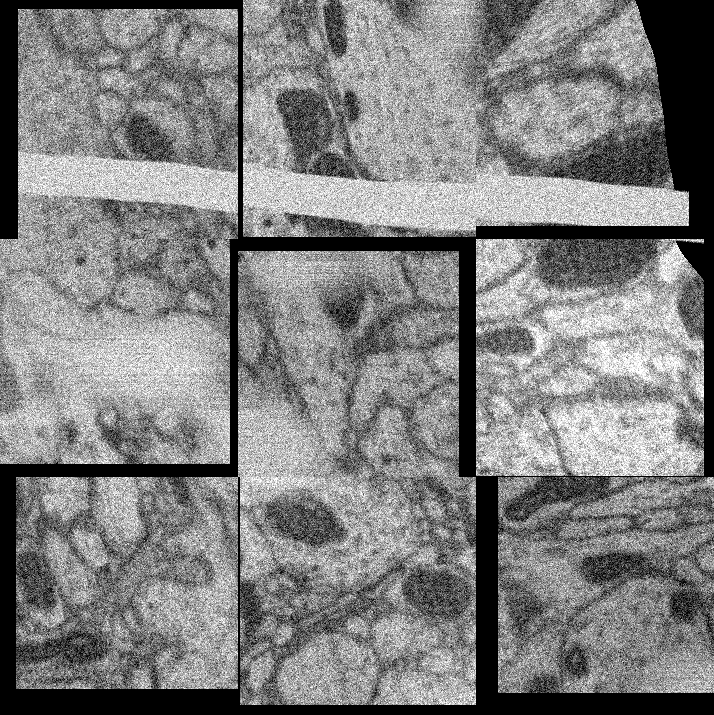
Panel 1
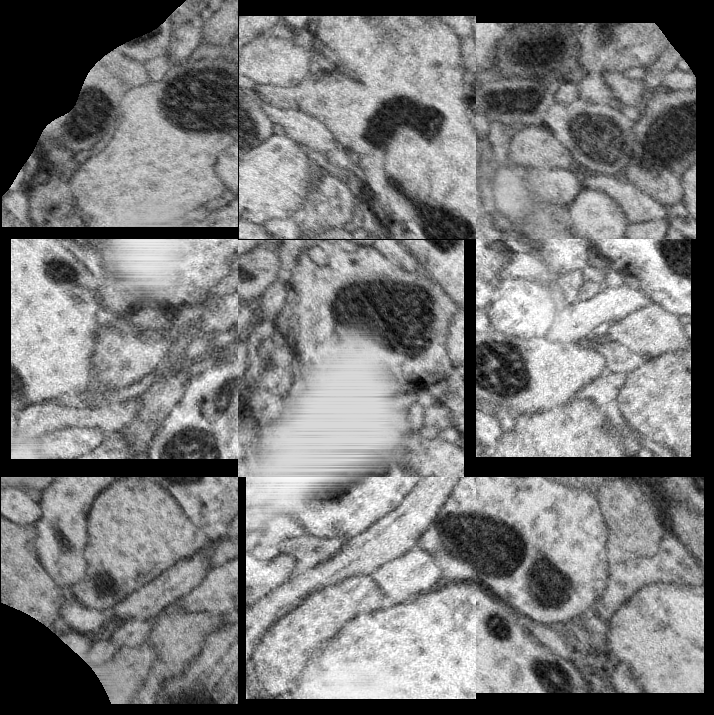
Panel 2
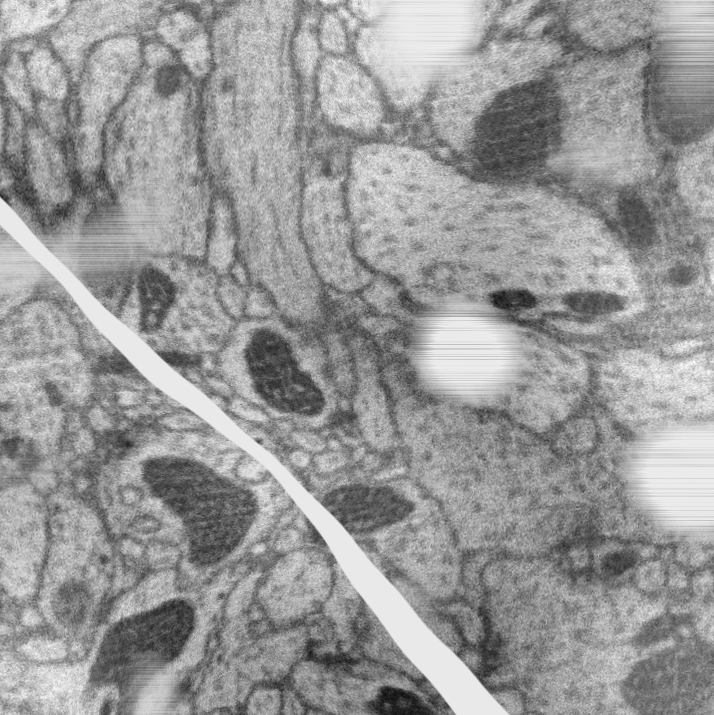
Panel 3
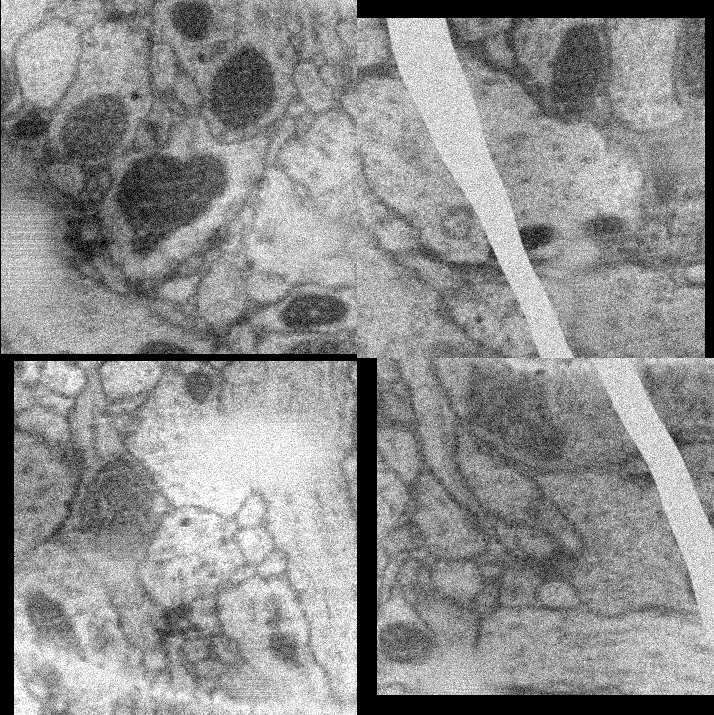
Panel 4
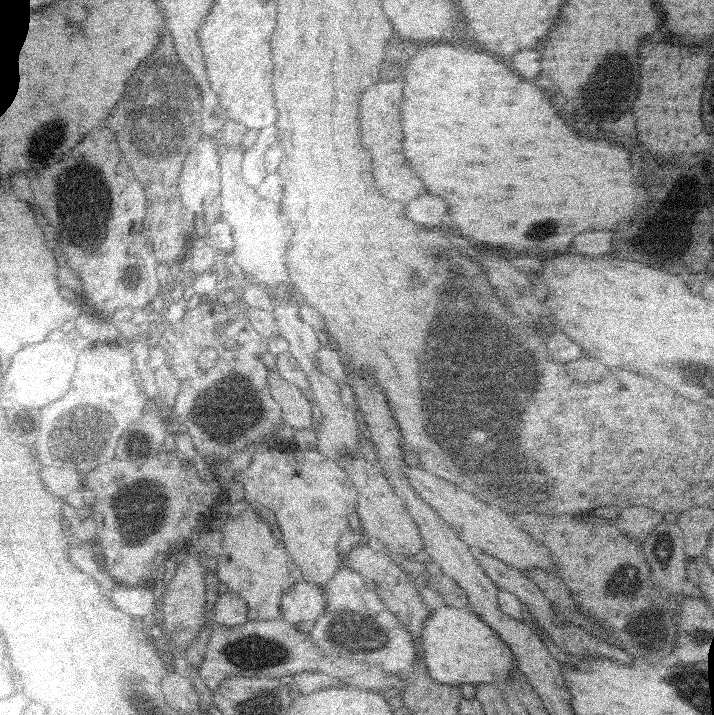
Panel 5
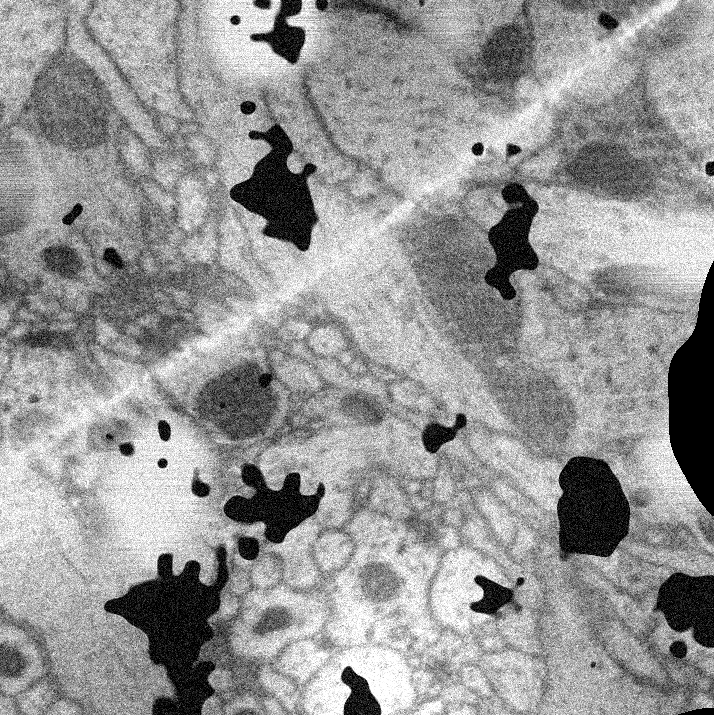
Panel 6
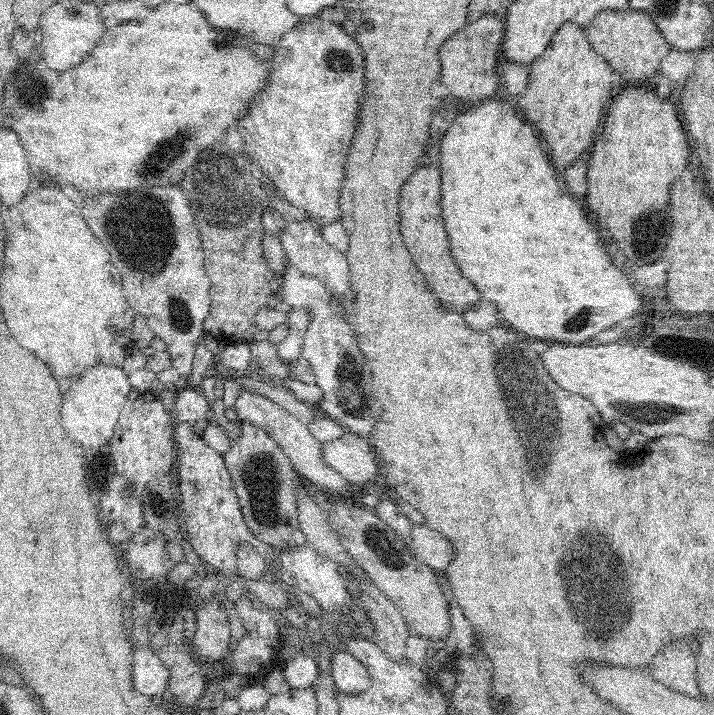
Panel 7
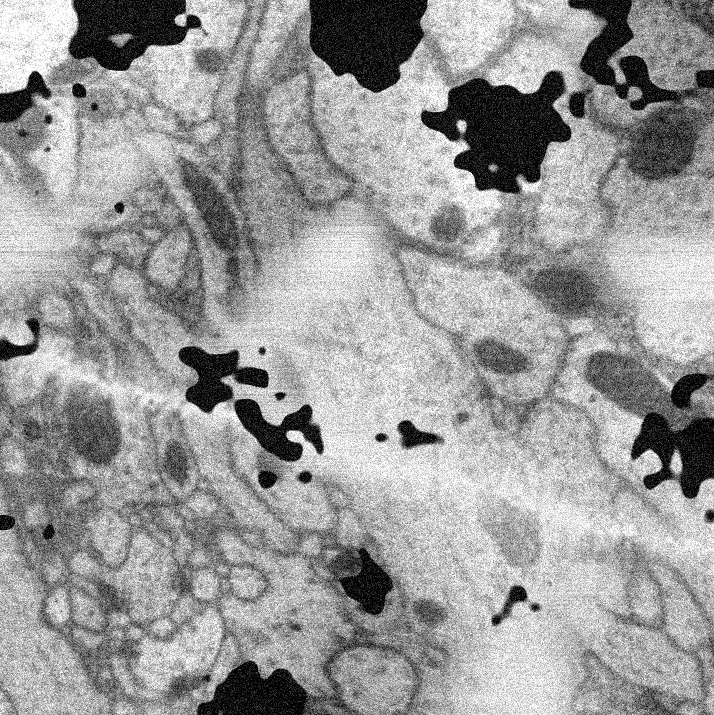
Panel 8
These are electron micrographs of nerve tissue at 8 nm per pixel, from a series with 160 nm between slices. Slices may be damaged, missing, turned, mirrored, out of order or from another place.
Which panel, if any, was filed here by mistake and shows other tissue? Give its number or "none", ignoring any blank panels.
none

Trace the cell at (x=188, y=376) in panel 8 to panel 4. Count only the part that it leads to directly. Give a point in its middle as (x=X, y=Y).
(x=311, y=90)

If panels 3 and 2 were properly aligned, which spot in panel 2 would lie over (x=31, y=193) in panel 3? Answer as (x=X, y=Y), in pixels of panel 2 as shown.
(x=44, y=425)

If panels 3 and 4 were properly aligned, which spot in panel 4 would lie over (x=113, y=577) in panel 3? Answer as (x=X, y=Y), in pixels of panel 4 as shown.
(x=144, y=111)

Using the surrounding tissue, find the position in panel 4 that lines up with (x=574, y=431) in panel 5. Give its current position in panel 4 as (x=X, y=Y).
(x=602, y=395)

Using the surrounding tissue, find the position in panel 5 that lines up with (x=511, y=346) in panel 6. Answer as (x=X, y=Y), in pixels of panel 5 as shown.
(x=509, y=434)

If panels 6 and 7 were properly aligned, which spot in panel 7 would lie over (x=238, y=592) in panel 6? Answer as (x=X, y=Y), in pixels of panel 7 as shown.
(x=259, y=690)

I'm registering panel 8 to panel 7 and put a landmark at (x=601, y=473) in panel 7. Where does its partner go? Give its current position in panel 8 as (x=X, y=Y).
(x=481, y=429)

